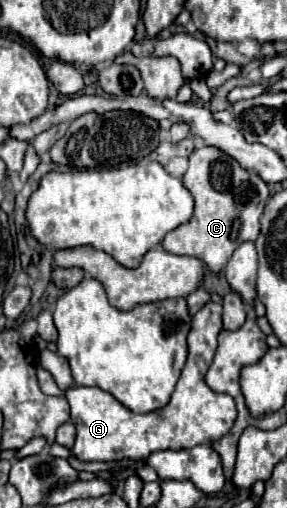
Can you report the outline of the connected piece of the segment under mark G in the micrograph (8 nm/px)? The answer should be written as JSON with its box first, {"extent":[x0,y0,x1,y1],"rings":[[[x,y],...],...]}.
{"extent":[64,302,236,462],"rings":[[[206,302],[204,308],[192,318],[192,328],[188,332],[188,360],[178,378],[176,390],[170,402],[162,410],[152,410],[146,414],[136,414],[122,406],[112,394],[102,388],[72,386],[64,392],[70,404],[72,418],[76,426],[76,444],[72,448],[74,456],[82,462],[94,460],[140,460],[148,458],[158,450],[182,450],[194,448],[198,444],[210,444],[230,432],[236,420],[236,404],[232,396],[218,394],[208,388],[204,374],[212,362],[216,350],[216,338],[222,330],[222,304]]]}

